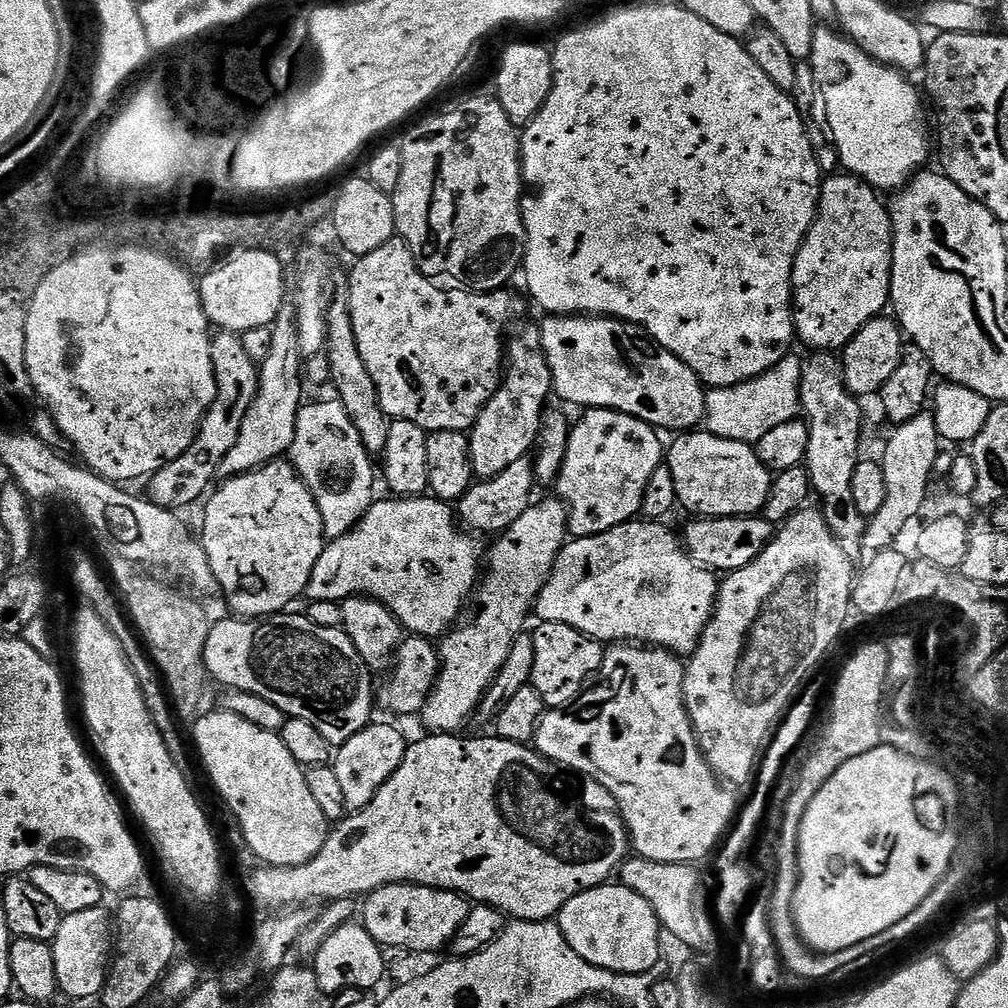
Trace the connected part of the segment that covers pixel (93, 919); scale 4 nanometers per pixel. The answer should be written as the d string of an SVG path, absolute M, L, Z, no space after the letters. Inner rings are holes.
M101 906L61 917L58 934L51 941L51 945L54 972L62 996L66 995L74 1000L88 1000L99 997L103 992L114 948L112 918L105 910L106 908Z

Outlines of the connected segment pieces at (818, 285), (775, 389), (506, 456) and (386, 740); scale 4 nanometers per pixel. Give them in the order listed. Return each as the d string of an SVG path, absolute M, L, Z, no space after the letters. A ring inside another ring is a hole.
M851 174L829 175L820 185L816 221L798 250L792 271L792 317L796 323L796 336L799 343L801 340L809 344L809 349L831 353L844 349L866 322L889 307L892 294L892 217L885 201L883 204L879 198L877 189Z
M789 354L758 378L729 388L711 389L704 397L704 419L707 431L727 440L756 445L774 426L790 422L801 415L800 379L804 369L801 357Z
M535 323L522 325L516 337L507 341L506 368L498 390L490 402L486 402L482 414L478 414L468 432L472 475L482 480L502 474L506 466L514 466L518 458L528 456L535 449L536 435L540 433L540 419L549 403L548 395L551 397L554 392L550 362L546 358L540 330Z
M373 722L363 728L354 738L339 745L334 752L334 763L331 765L334 774L338 774L338 782L346 794L346 806L349 813L361 812L386 786L386 782L402 766L402 758L406 754L409 741L392 724Z

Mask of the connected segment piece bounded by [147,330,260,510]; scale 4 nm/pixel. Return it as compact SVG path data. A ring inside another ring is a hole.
M217 331L212 338L212 361L216 375L216 401L202 418L190 450L186 450L182 458L162 466L162 470L158 470L147 481L147 495L152 503L160 508L181 510L180 508L186 507L187 504L194 503L200 495L203 497L213 487L212 480L217 479L218 466L222 466L222 458L230 454L234 442L238 442L242 422L256 397L260 385L258 364L250 358L250 354L246 354L241 333Z

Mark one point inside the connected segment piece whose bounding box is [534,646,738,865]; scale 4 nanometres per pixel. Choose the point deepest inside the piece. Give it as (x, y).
(631, 732)

